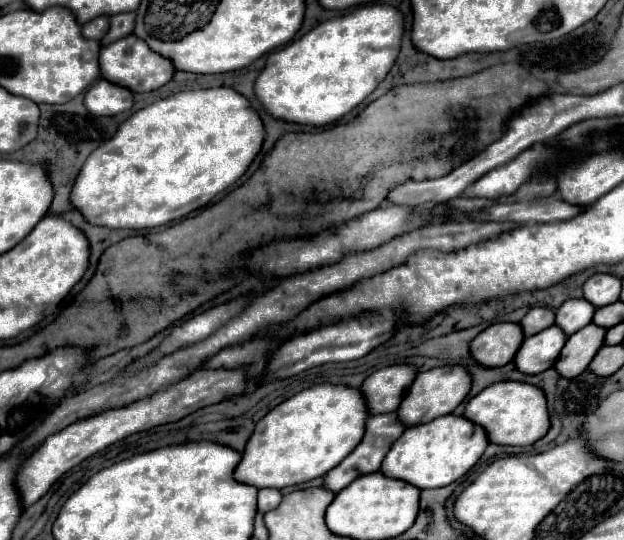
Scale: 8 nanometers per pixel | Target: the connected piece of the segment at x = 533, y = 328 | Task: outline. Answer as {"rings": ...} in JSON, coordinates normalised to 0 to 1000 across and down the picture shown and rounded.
{"rings":[[[854,569],[835,594],[835,609],[841,617],[841,624],[851,624],[877,606],[883,606],[889,598],[889,580],[883,572],[873,572],[873,569]]]}

